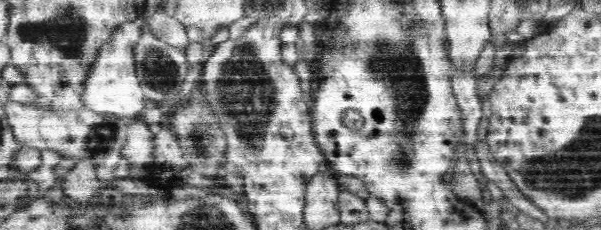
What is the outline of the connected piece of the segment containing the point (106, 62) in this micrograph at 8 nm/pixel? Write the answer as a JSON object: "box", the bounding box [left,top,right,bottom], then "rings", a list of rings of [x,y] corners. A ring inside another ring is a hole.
{"box":[80,20,148,120],"rings":[[[142,20],[126,22],[119,27],[119,30],[112,36],[111,40],[100,48],[83,81],[80,98],[84,108],[100,114],[113,114],[118,118],[122,118],[122,120],[136,118],[138,114],[142,114],[147,98],[142,93],[141,85],[135,72],[132,46],[138,40],[140,30],[144,26],[148,26],[148,23]]]}

